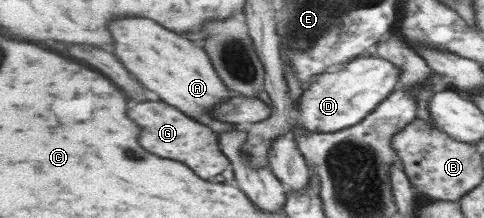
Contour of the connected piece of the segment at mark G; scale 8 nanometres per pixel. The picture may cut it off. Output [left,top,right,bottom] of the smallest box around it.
[130,102,232,180]

